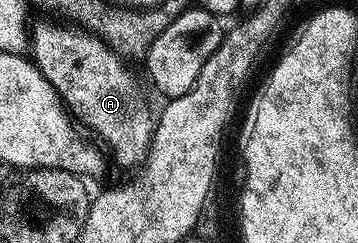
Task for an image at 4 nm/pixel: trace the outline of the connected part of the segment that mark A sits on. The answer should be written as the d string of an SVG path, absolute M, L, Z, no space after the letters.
M44 19L31 24L32 52L36 69L42 73L69 116L81 128L89 127L124 167L136 167L148 158L152 135L156 132L157 116L154 107L144 96L140 79L127 67L125 56L103 43L83 27L64 21L51 23Z

